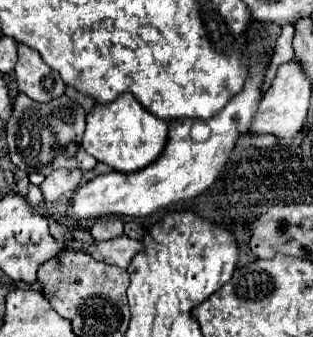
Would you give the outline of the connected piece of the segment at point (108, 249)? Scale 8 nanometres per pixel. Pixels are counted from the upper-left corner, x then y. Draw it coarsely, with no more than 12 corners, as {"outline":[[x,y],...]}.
{"outline":[[121,235],[105,243],[83,243],[83,251],[107,265],[127,269],[141,241]]}

